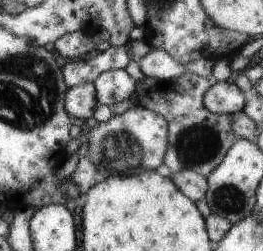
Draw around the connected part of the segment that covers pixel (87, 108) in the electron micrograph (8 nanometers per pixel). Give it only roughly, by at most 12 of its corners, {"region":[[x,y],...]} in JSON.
{"region":[[94,83],[66,90],[65,109],[92,123],[98,107]]}

